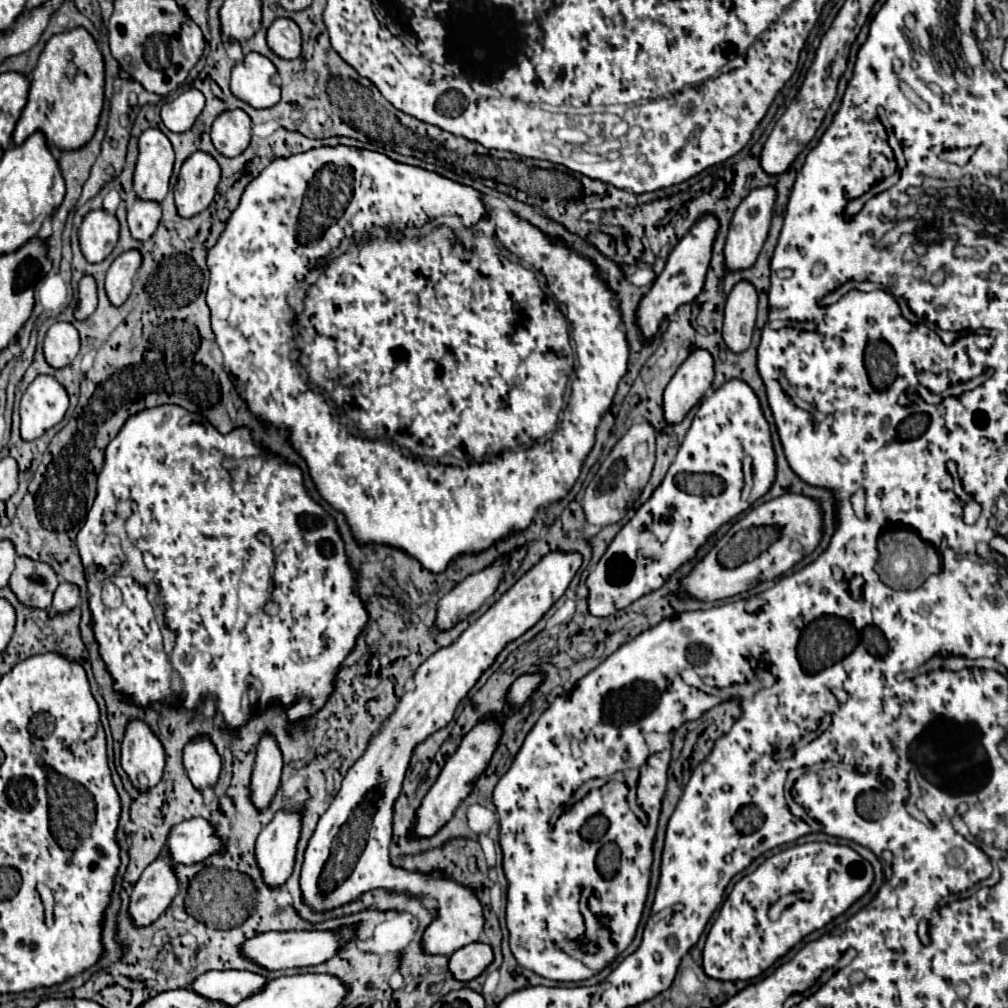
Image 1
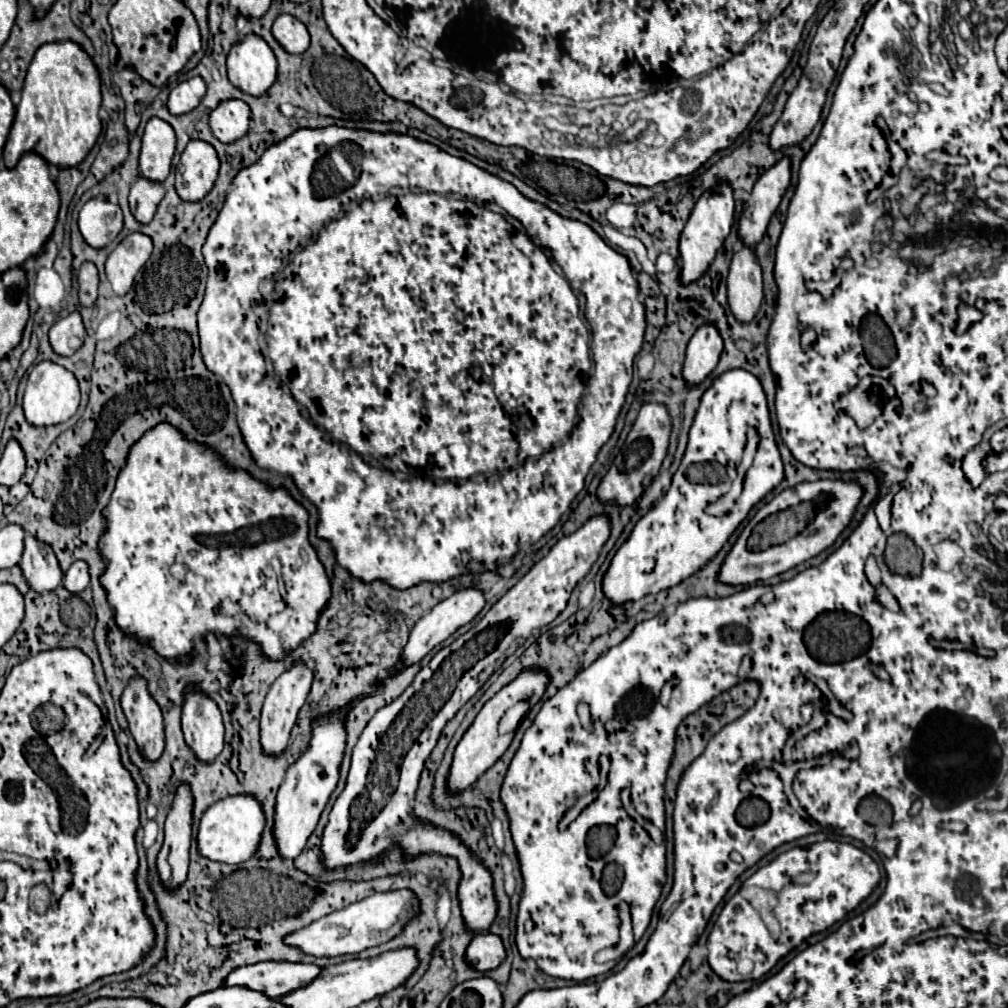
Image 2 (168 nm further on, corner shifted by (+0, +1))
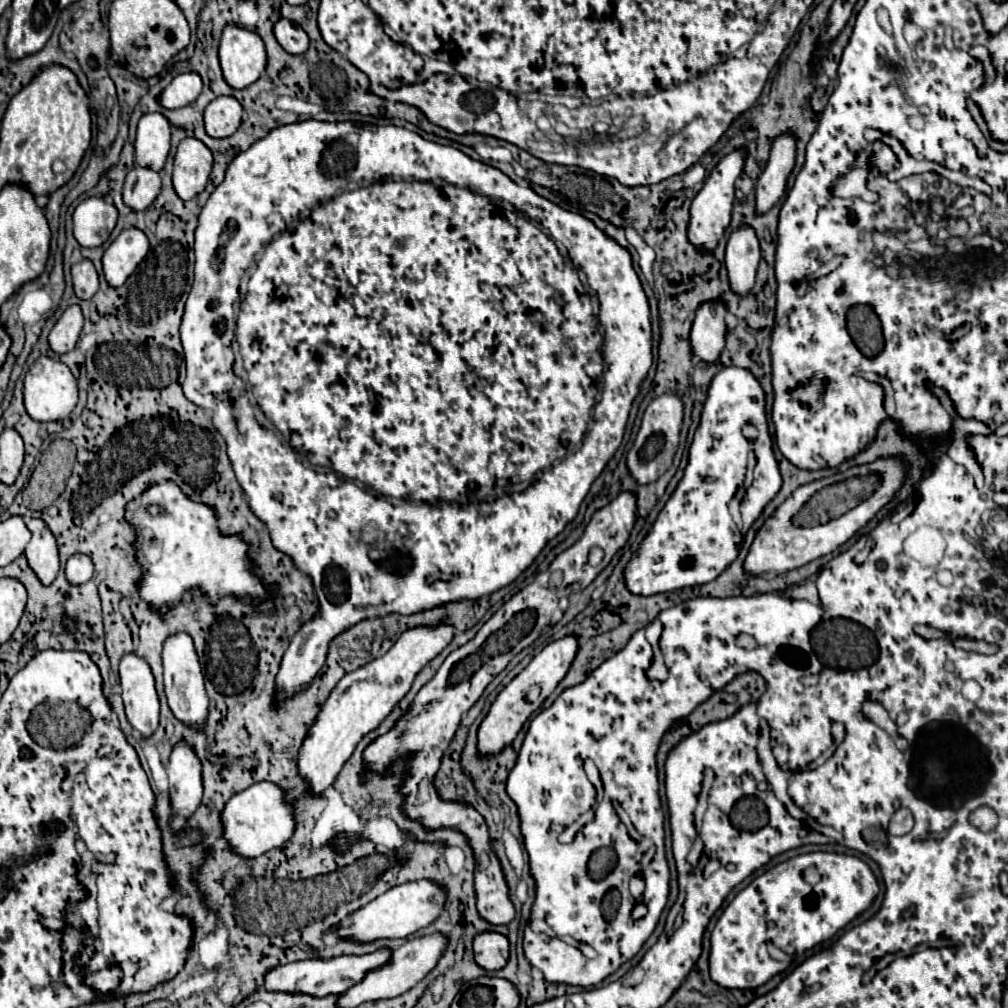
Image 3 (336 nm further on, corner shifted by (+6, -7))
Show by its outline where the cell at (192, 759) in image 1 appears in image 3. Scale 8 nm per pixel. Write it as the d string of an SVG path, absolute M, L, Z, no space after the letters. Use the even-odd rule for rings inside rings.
M186 631L168 635L162 649L162 663L164 663L164 687L166 687L166 697L172 713L180 721L188 723L192 729L202 729L208 717L208 695L204 689L204 675L202 675L202 667L200 667L192 637Z

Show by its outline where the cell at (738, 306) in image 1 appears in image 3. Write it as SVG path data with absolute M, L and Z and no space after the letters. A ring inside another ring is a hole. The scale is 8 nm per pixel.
M740 225L732 231L726 243L726 269L730 277L730 285L736 293L746 295L756 277L760 261L760 241L756 231L750 225Z

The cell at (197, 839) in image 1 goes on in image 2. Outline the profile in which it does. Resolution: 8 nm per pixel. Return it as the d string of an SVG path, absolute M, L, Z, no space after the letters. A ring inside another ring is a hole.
M246 795L220 799L218 803L210 805L200 819L198 837L196 837L198 853L210 861L234 863L234 865L242 863L256 853L262 829L264 829L264 813L256 799Z

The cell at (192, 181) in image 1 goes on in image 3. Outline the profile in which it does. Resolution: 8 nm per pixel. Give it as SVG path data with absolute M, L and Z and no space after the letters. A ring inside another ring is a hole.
M182 139L174 155L174 189L180 199L188 201L204 191L212 171L212 153L198 139Z

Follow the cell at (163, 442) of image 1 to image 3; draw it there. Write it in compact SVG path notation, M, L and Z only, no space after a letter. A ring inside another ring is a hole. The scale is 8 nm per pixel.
M172 481L152 485L142 493L142 497L128 503L128 519L140 533L140 549L144 547L152 555L138 557L138 561L146 571L140 581L140 595L154 607L174 603L186 593L192 593L194 587L200 587L208 595L210 603L216 603L224 595L234 595L236 599L250 595L254 601L262 599L264 585L260 577L252 573L252 565L246 555L248 545L240 539L240 535L220 535L214 509L190 501ZM150 503L162 505L164 513L150 515L146 511L146 505ZM144 531L154 539L146 539Z

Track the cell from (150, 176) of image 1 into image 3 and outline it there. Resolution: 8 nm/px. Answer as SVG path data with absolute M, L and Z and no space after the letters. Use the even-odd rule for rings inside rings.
M146 113L138 121L136 163L160 171L170 151L170 123L162 113Z

